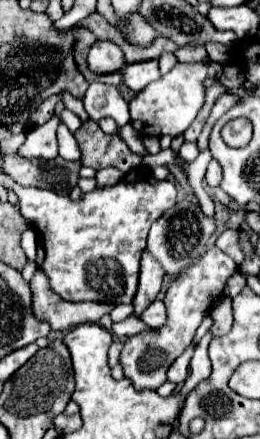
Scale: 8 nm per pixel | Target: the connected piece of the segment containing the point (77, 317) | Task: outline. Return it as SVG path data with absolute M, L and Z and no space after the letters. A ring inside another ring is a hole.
M37 268L35 276L31 278L33 290L33 308L35 316L47 320L53 330L69 330L77 324L85 322L99 322L103 314L109 314L113 306L97 304L97 302L67 302L53 294L47 276L43 270Z

